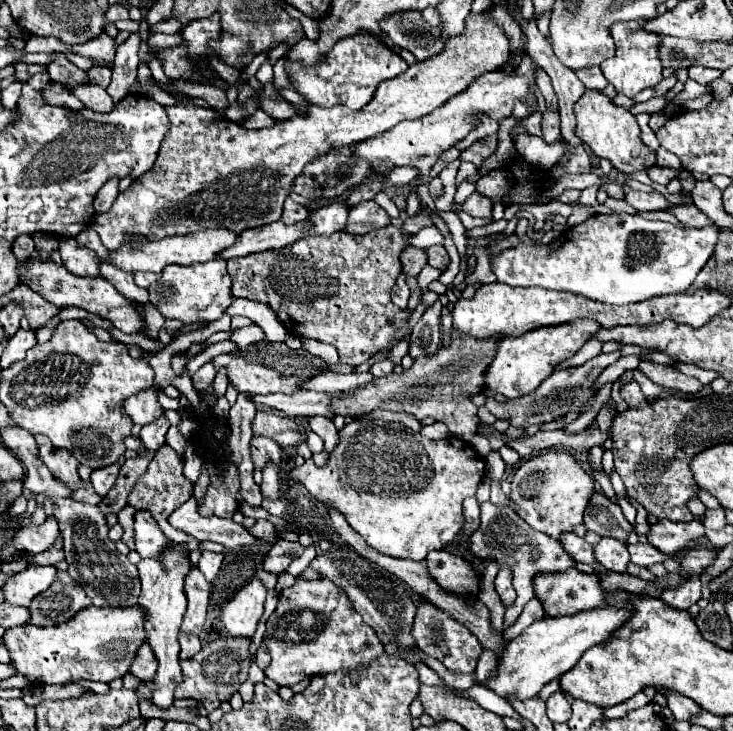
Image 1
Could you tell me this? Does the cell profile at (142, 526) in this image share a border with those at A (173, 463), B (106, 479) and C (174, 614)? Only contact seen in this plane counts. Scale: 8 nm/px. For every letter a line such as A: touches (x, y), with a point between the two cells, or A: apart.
A: touches (157, 524)
B: apart
C: touches (160, 555)

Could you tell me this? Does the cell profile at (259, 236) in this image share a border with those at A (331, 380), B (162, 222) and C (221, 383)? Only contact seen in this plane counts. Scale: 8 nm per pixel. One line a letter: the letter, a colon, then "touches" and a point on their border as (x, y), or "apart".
A: apart
B: touches (259, 226)
C: apart

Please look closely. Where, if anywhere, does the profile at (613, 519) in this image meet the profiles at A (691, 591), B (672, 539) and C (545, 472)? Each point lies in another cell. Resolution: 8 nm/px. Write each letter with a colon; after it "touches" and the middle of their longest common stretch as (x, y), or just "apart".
A: apart
B: apart
C: touches (586, 505)

